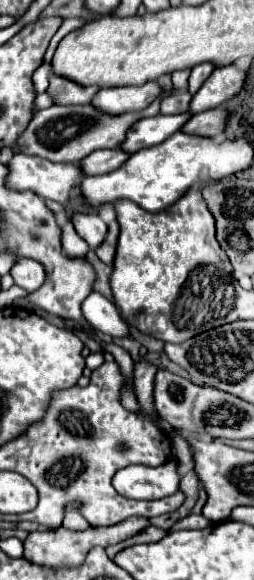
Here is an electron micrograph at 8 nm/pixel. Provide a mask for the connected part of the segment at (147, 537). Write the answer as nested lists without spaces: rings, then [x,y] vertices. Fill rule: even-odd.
[[[150,525],[141,533],[136,533],[134,537],[126,539],[126,541],[120,541],[120,543],[116,543],[116,545],[110,545],[110,547],[106,547],[106,553],[108,553],[108,557],[112,559],[112,557],[114,557],[114,553],[116,553],[116,551],[122,551],[124,547],[131,547],[136,544],[154,543],[156,541],[160,541],[160,539],[165,537],[168,532],[169,531],[167,530]]]

